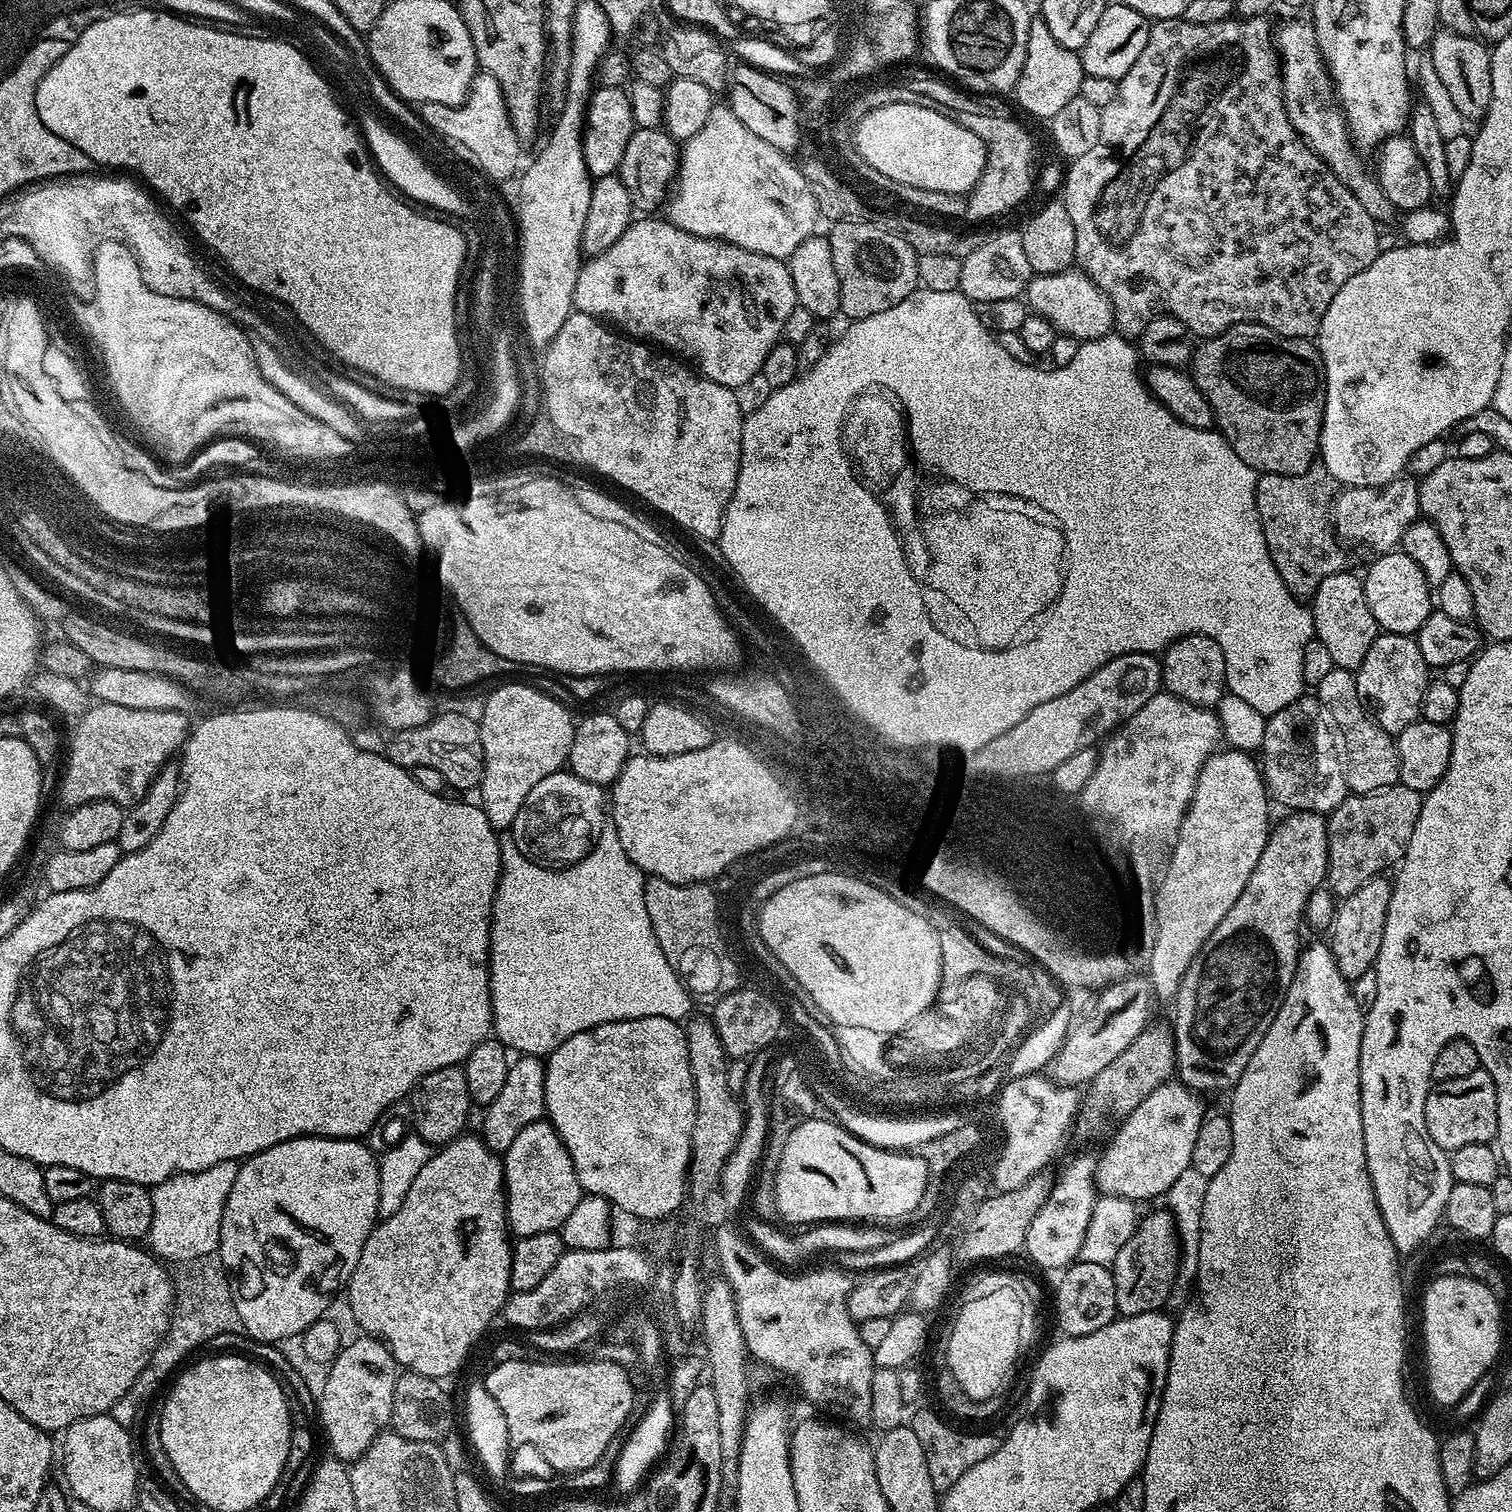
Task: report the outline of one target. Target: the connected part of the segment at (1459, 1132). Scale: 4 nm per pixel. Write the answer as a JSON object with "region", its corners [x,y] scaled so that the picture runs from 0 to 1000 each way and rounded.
{"region":[[[978,708],[968,713],[948,716],[942,729],[943,747],[951,759],[960,763],[967,758],[987,757],[992,747],[992,726],[985,710]]]}

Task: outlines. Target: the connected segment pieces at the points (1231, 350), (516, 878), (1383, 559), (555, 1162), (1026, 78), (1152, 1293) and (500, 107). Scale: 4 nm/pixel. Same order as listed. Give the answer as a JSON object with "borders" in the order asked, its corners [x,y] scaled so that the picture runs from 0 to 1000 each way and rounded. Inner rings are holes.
{"borders":[[[[815,214],[815,216],[810,217],[804,222],[800,222],[796,226],[790,228],[787,239],[787,248],[788,251],[795,258],[798,266],[800,267],[802,277],[810,292],[827,308],[831,313],[839,312],[840,313],[848,313],[849,315],[860,315],[864,310],[868,309],[873,298],[873,279],[876,276],[876,255],[874,253],[874,241],[873,239],[873,231],[870,227],[865,224],[860,224],[857,221],[847,221],[833,216],[823,216]]],[[[404,544],[398,545],[396,552],[384,569],[370,575],[359,574],[354,571],[354,568],[350,567],[349,569],[340,556],[335,554],[331,556],[331,583],[325,597],[325,614],[323,616],[323,654],[325,661],[325,683],[334,694],[339,696],[340,694],[344,698],[360,700],[367,693],[372,692],[372,689],[374,689],[383,683],[389,683],[391,680],[403,676],[422,673],[443,673],[448,676],[452,675],[451,673],[457,668],[459,659],[452,653],[450,644],[442,636],[440,631],[438,631],[438,626],[435,626],[435,620],[433,620],[433,612],[430,612],[430,604],[427,604],[427,584],[427,577],[424,577],[423,573],[411,562],[409,549]]],[[[921,364],[911,367],[910,371],[905,376],[905,379],[901,379],[902,390],[903,390],[903,398],[906,398],[906,403],[909,406],[911,413],[915,418],[921,418],[925,421],[934,421],[937,419],[941,412],[948,404],[948,392],[943,385],[940,377],[938,377],[938,372],[933,369],[927,364]]],[[[358,739],[351,745],[348,745],[348,747],[340,753],[340,755],[333,763],[332,769],[333,771],[334,804],[337,814],[341,818],[345,819],[370,813],[377,805],[377,802],[382,798],[385,786],[381,778],[381,772],[378,771],[378,767],[373,756],[370,755],[370,751],[366,747],[362,740]]],[[[687,12],[683,13],[681,17],[681,25],[679,30],[679,41],[675,47],[675,51],[671,59],[671,64],[683,77],[693,81],[696,77],[707,67],[708,65],[714,63],[714,55],[717,52],[717,44],[714,42],[712,35],[708,34]],[[706,50],[706,53],[705,52]]],[[[772,800],[755,804],[748,819],[745,821],[734,839],[737,847],[738,867],[741,871],[767,868],[773,861],[780,840],[780,819],[778,807]]],[[[319,46],[315,47],[310,58],[310,63],[301,71],[294,69],[279,69],[277,69],[276,76],[285,87],[286,85],[297,95],[296,98],[302,104],[306,104],[313,111],[317,112],[320,116],[328,120],[342,116],[345,110],[345,93],[341,85],[339,84],[339,79],[336,77],[333,63],[327,49]],[[341,110],[343,110],[342,114]]]]}

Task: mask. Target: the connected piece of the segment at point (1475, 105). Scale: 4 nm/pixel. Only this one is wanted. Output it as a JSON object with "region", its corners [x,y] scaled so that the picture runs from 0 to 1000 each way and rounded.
{"region":[[[952,20],[946,26],[946,35],[952,54],[956,57],[960,67],[968,77],[969,80],[981,79],[981,76],[984,75],[987,62],[987,52],[985,52],[987,36],[985,30],[979,28],[976,23],[968,24],[964,21]]]}

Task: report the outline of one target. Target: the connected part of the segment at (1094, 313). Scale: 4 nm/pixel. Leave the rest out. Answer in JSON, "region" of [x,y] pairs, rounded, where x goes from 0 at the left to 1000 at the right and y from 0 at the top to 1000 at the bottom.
{"region":[[[714,179],[683,182],[680,186],[679,200],[685,208],[694,212],[699,220],[708,222],[714,226],[727,225],[737,217],[735,200],[731,197],[730,192]]]}

